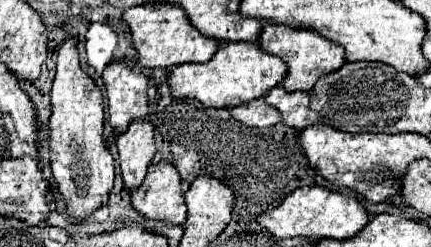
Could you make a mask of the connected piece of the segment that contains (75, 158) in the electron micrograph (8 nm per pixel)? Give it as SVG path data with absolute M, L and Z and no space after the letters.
M77 36L65 38L59 48L57 72L51 88L47 140L57 190L75 222L81 222L85 216L95 212L101 206L103 196L107 196L113 188L113 156L103 140L103 120L103 96L93 78L79 64Z

